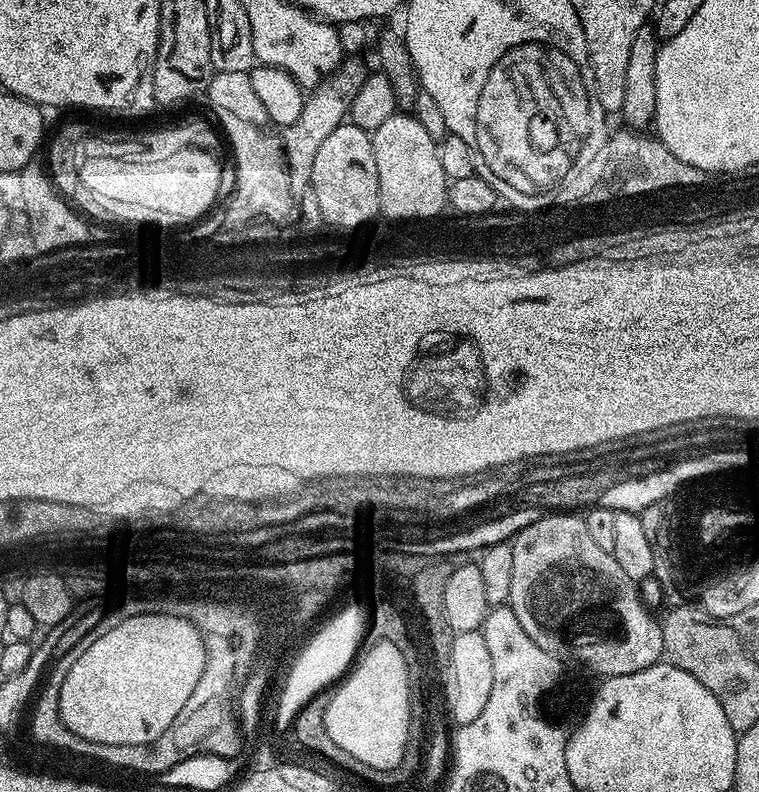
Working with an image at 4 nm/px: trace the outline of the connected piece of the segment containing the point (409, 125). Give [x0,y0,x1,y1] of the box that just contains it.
[371,114,450,222]

